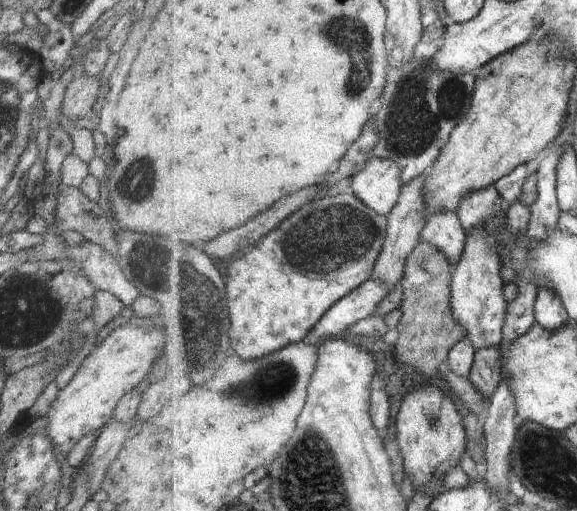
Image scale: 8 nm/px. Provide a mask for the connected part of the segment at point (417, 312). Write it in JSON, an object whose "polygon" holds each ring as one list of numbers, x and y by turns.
{"polygon":[[421,241,409,258,403,280,405,299,401,305,403,323,399,324,400,336,392,352,401,364,434,377,450,361,451,350,465,337,467,329,453,315,453,280,457,263,449,261,433,243]]}

